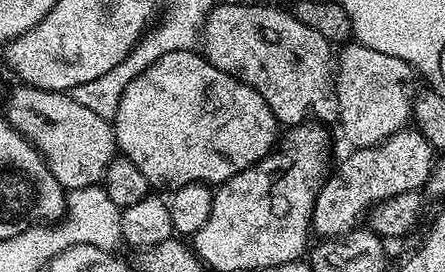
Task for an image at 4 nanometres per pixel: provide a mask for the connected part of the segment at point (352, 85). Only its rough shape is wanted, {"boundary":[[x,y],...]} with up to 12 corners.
{"boundary":[[345,43],[337,121],[353,149],[410,124],[415,71]]}

